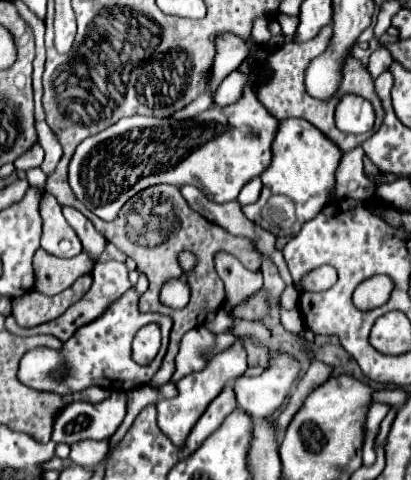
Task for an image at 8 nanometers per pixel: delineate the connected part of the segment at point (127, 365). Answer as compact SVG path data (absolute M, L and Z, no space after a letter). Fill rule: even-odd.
M130 289L116 303L112 303L108 307L108 311L100 319L96 319L96 323L88 323L88 325L80 327L80 331L76 331L76 335L72 335L72 339L68 339L68 343L64 343L64 347L60 351L36 349L36 351L30 351L28 355L24 355L20 361L18 379L32 389L50 391L50 393L58 393L58 395L82 391L92 385L98 385L108 391L130 391L134 387L146 385L152 379L152 375L158 371L168 348L172 326L173 321L168 315L140 313L138 311L138 295L134 289ZM148 323L160 325L161 346L156 355L156 361L142 367L132 361L130 343L132 343L134 335L138 333L138 329Z

